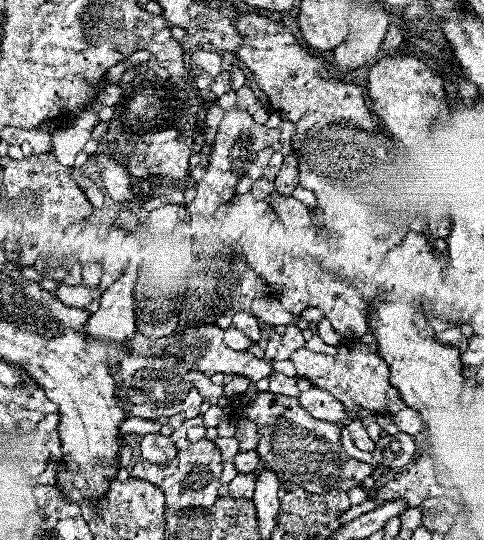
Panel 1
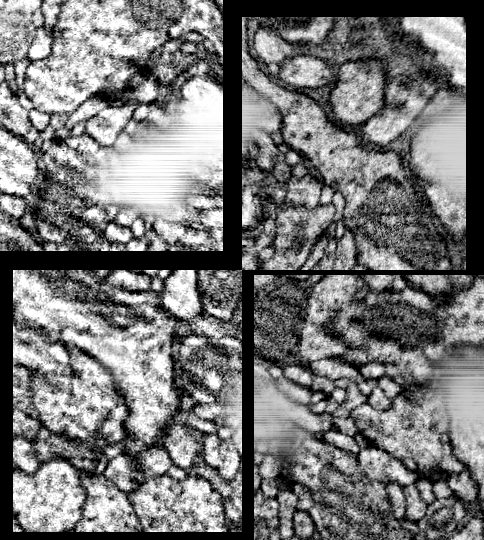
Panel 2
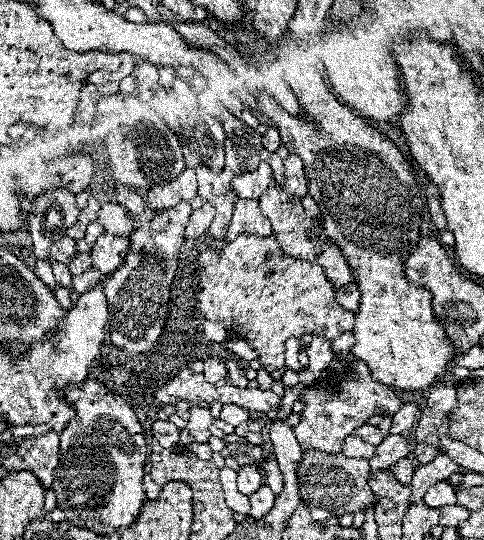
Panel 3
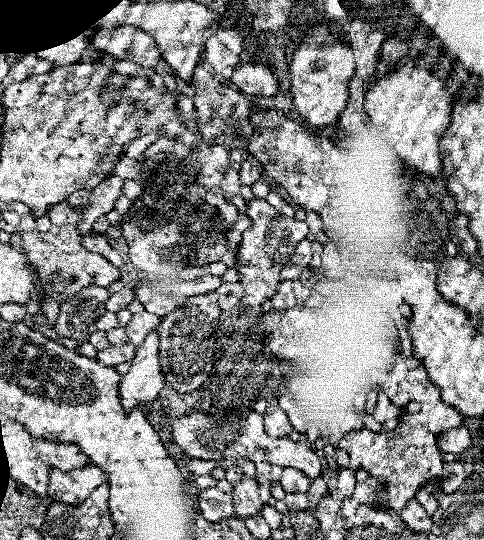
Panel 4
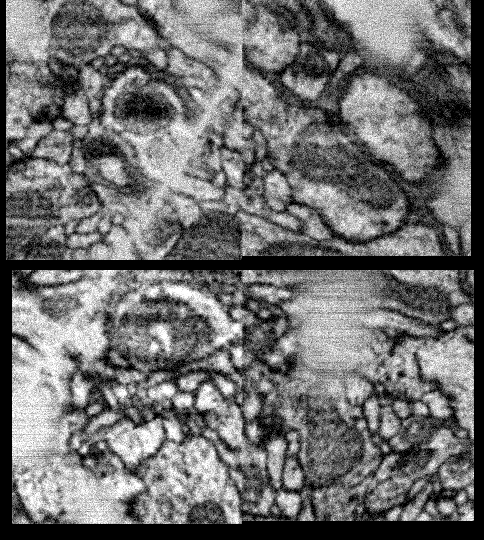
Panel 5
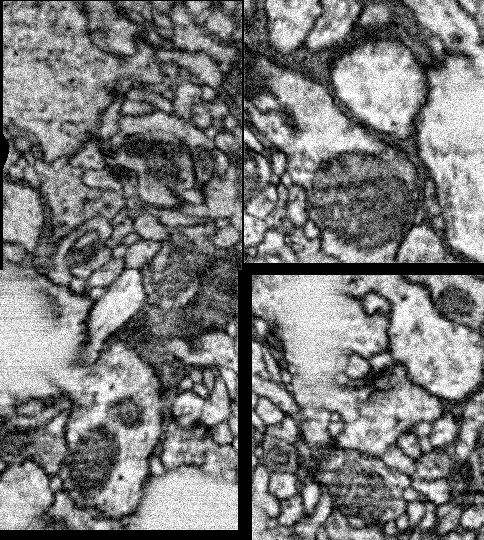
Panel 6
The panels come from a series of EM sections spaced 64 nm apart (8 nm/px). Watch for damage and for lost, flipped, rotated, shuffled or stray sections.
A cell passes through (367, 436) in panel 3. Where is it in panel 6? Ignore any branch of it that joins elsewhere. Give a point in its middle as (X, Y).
(410, 445)

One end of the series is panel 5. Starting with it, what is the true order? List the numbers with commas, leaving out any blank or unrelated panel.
5, 2, 1, 4, 6, 3

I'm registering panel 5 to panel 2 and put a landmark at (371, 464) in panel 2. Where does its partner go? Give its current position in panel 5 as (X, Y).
(354, 392)

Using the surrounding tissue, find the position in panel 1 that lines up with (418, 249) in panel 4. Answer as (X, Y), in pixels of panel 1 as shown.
(380, 220)

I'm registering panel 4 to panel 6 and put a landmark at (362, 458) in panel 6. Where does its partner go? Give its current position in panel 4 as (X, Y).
(382, 520)

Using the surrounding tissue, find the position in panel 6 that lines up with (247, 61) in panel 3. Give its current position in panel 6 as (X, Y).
(271, 71)

